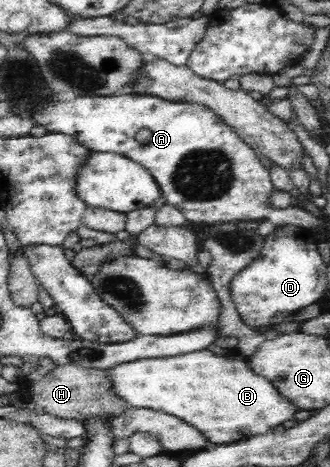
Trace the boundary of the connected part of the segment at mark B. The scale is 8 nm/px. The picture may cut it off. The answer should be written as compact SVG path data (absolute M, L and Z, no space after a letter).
M210 350L166 356L166 358L150 357L126 361L115 364L106 371L111 387L129 407L147 408L184 420L187 424L196 426L214 445L232 444L262 432L270 432L278 427L278 424L283 424L284 420L293 420L294 414L298 412L292 408L288 400L284 400L278 394L278 390L266 378L256 376L248 368L246 360L230 355L217 356Z

